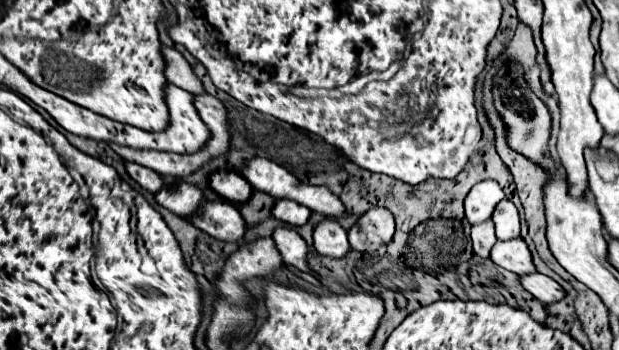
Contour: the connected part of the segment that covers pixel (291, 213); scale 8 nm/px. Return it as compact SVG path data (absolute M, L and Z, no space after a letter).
M279 200L273 208L273 216L277 216L277 220L289 226L305 226L309 222L311 210L293 200Z

